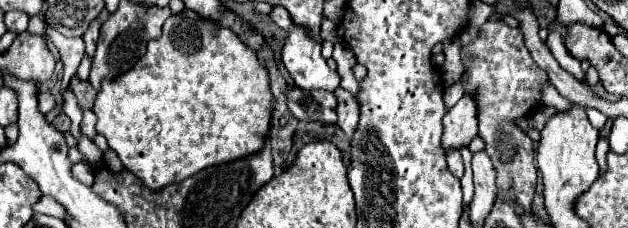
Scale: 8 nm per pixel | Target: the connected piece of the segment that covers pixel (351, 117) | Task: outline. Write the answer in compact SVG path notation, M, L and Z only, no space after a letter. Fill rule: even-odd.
M338 89L336 91L336 97L338 97L338 107L336 107L336 113L338 113L338 125L342 127L342 131L346 133L348 139L352 139L356 127L358 127L358 119L360 119L360 105L358 101L346 91L346 89Z

